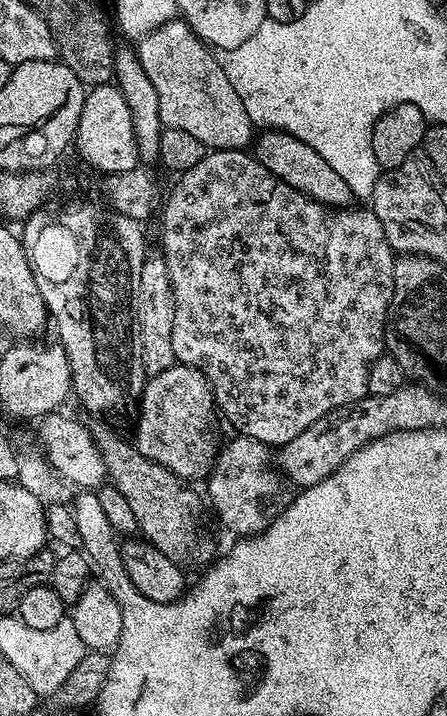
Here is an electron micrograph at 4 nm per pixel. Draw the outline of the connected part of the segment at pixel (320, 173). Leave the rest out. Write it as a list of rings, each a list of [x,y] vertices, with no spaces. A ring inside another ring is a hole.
[[[275,130],[261,132],[264,133],[261,136],[259,133],[254,140],[254,155],[259,164],[266,166],[266,170],[270,170],[270,174],[294,186],[294,190],[298,190],[304,196],[309,196],[311,200],[317,200],[325,208],[347,208],[353,203],[354,197],[350,186],[346,186],[346,182],[338,173],[330,170],[326,158],[322,158],[318,150],[306,146],[306,142],[285,132]]]

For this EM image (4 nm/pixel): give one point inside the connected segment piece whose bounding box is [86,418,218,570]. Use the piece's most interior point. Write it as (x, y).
(167, 511)

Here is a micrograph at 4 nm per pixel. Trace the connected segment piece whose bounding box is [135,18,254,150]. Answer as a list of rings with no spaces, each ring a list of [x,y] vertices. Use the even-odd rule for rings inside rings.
[[[183,18],[167,20],[162,26],[139,37],[135,49],[136,57],[142,62],[142,70],[146,70],[146,78],[150,78],[158,94],[158,114],[163,127],[187,130],[208,150],[244,150],[253,143],[252,119],[250,114],[246,114],[246,106],[242,106],[242,98],[238,98],[234,86],[230,86],[230,78],[226,78],[226,70],[220,64],[217,53],[197,36]]]

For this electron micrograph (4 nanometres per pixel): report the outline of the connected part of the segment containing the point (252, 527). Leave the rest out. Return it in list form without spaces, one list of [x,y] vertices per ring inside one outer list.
[[[239,434],[231,438],[225,448],[223,445],[219,449],[216,463],[206,477],[206,500],[212,503],[217,518],[233,532],[233,537],[259,536],[288,507],[290,484],[274,467],[269,445]]]

